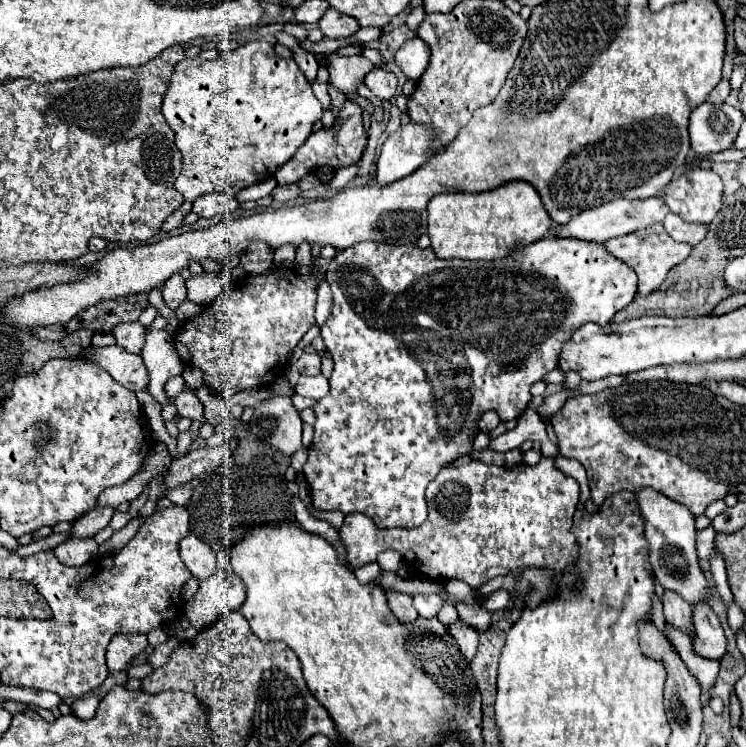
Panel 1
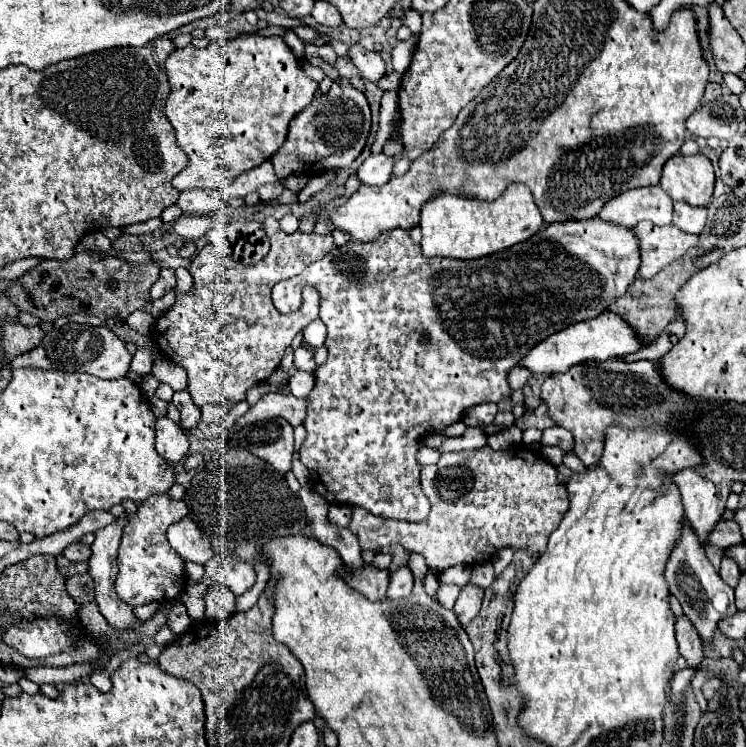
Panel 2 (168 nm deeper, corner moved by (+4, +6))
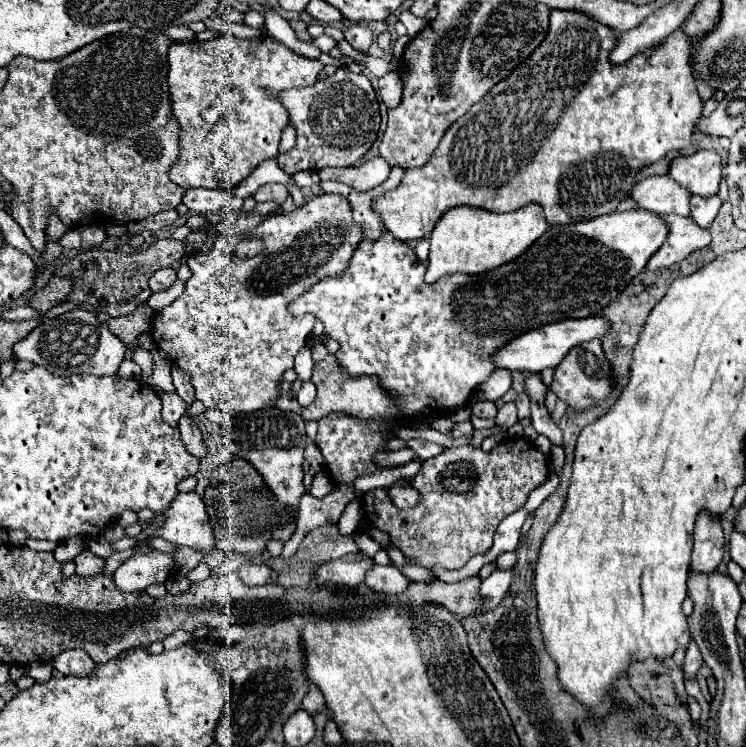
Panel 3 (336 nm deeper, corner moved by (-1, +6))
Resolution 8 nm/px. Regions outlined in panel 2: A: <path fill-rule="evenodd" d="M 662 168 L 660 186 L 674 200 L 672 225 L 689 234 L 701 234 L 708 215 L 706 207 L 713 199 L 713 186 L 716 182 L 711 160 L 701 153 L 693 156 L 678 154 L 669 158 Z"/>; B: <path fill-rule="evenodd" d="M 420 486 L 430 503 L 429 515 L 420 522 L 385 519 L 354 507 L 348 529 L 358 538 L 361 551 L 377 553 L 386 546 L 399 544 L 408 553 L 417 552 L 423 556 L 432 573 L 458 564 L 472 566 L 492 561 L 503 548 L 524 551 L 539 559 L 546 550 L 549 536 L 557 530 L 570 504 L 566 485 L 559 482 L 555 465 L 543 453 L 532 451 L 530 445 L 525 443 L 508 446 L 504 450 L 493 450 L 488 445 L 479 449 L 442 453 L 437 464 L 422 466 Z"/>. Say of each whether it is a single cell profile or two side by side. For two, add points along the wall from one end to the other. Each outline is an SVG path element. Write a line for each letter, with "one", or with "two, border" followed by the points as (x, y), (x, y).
A: two, border (674, 202), (677, 200), (685, 201), (689, 205), (705, 207)
B: one

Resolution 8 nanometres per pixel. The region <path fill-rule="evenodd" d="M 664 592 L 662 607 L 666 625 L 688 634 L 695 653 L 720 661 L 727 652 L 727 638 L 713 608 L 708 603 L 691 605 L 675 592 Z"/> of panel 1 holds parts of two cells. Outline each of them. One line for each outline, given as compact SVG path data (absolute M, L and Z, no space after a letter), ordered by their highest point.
M664 590L664 592L662 607L666 625L688 634L690 639L695 639L692 605L684 602L675 592L670 590Z
M708 603L693 604L692 611L696 631L696 637L692 639L695 653L720 661L727 652L727 638L717 614Z

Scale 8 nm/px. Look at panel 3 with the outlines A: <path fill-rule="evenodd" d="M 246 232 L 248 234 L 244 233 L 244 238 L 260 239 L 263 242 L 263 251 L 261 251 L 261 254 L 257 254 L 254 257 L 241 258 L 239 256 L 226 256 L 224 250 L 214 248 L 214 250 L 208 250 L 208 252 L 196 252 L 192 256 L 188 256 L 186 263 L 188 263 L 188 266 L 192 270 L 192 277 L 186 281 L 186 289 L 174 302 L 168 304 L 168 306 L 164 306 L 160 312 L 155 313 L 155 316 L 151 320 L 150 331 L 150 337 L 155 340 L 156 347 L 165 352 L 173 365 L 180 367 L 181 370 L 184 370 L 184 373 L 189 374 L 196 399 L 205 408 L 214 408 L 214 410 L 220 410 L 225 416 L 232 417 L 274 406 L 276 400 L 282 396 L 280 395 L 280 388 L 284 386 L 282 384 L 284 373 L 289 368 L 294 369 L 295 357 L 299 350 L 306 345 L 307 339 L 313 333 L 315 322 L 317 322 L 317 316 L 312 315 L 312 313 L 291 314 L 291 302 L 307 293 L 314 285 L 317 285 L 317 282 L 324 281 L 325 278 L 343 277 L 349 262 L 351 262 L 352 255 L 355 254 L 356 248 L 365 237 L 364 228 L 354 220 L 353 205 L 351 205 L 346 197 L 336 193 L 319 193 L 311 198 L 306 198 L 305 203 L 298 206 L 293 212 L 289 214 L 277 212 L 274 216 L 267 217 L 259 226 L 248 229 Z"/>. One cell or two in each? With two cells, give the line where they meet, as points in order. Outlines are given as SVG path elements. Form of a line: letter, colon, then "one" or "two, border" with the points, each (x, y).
A: one

